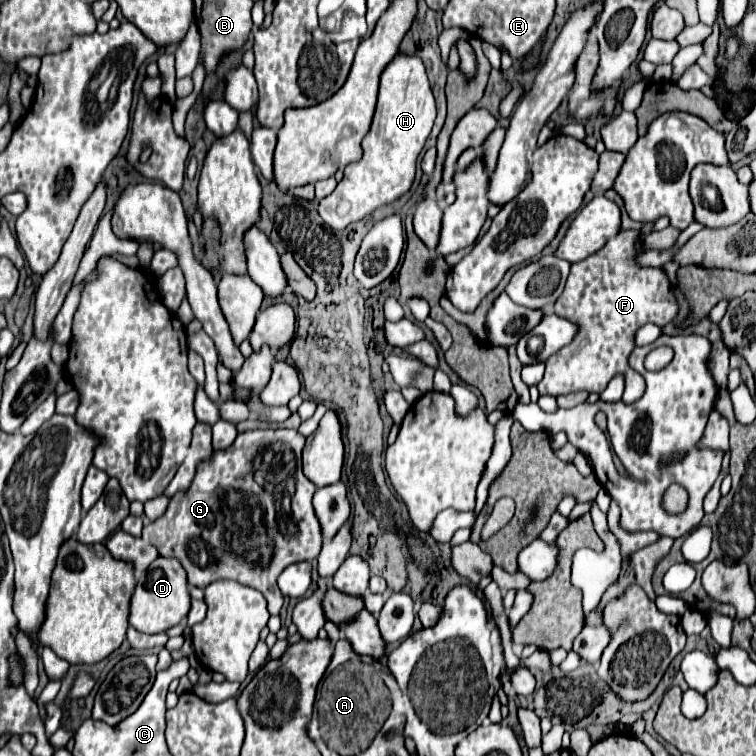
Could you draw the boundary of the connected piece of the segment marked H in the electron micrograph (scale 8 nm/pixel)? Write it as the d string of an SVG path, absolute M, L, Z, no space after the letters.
M397 55L387 69L381 75L381 87L379 87L379 99L377 99L377 109L373 115L373 123L369 133L365 135L365 139L361 141L363 147L363 155L359 161L349 163L343 171L343 179L337 183L335 191L319 201L319 217L323 219L323 225L327 229L345 229L349 223L355 223L367 215L371 215L377 207L387 205L395 199L399 199L413 183L415 179L415 165L417 165L417 157L425 145L425 139L431 133L435 121L435 99L427 81L427 73L425 73L425 65L419 57L409 57L409 55Z

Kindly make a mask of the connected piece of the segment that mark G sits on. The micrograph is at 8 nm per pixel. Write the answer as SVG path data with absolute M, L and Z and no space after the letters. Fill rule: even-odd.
M255 429L255 431L245 431L245 433L239 433L237 439L233 441L233 445L229 449L219 449L219 451L213 451L213 455L205 461L201 461L201 465L197 465L197 473L193 477L193 485L189 485L189 489L181 491L181 493L175 493L169 501L169 507L167 511L151 521L149 525L143 527L143 541L155 545L159 549L159 555L163 557L177 557L181 561L181 565L185 567L187 571L187 577L189 577L189 585L197 585L197 587L207 587L209 583L213 581L219 581L219 579L233 579L233 581L239 581L243 585L249 585L257 591L261 591L269 603L269 613L271 615L277 615L281 605L283 605L283 595L279 593L277 589L277 577L279 573L291 565L291 563L297 563L297 561L311 561L319 555L321 551L321 527L319 527L319 521L313 513L313 505L311 505L311 499L313 499L313 493L315 493L315 487L311 485L311 481L303 475L301 471L301 449L305 445L305 437L299 435L299 431L293 431L293 429ZM257 465L259 465L259 471L261 471L261 485L255 481L255 471L257 471Z

